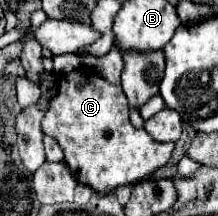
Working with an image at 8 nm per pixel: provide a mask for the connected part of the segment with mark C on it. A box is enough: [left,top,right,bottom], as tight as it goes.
[43,69,175,195]

